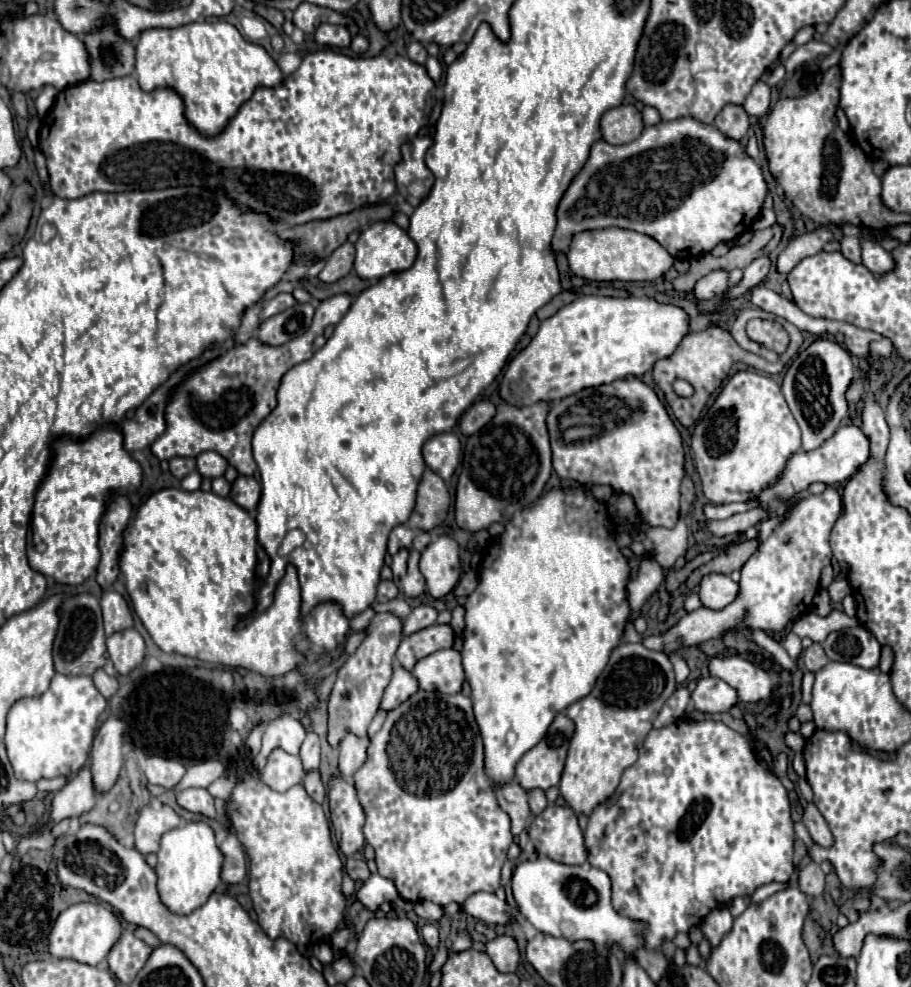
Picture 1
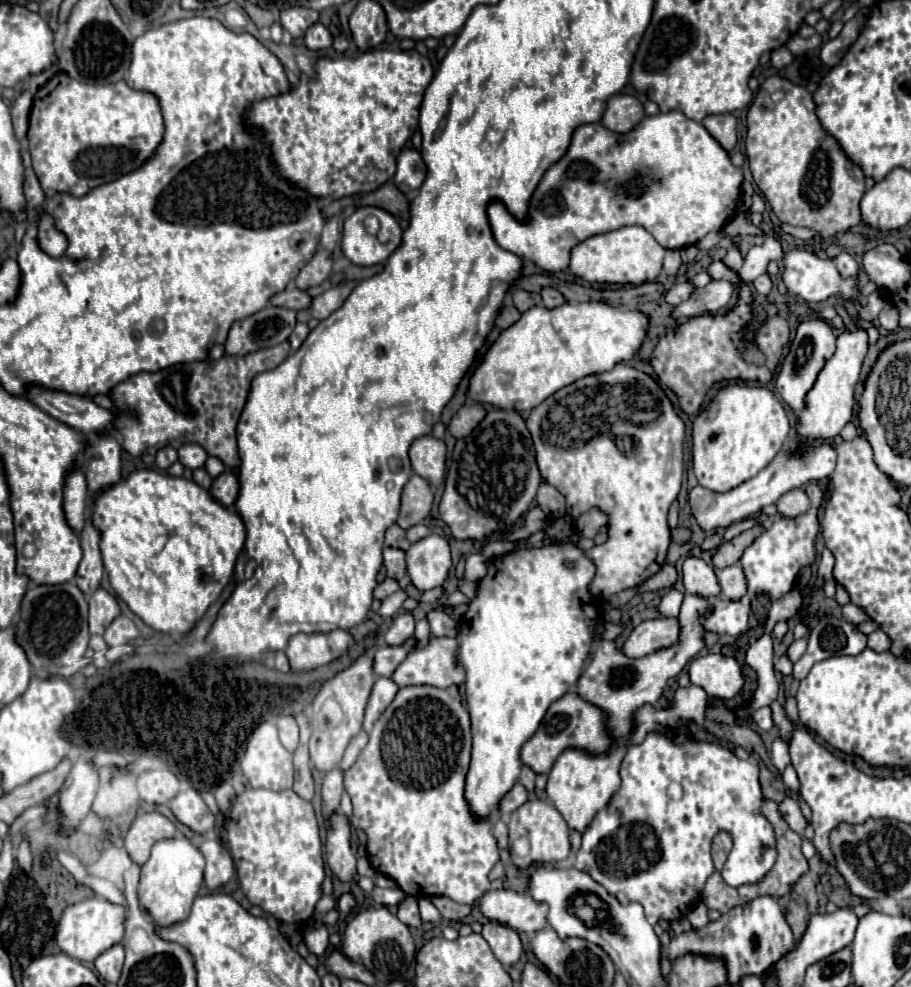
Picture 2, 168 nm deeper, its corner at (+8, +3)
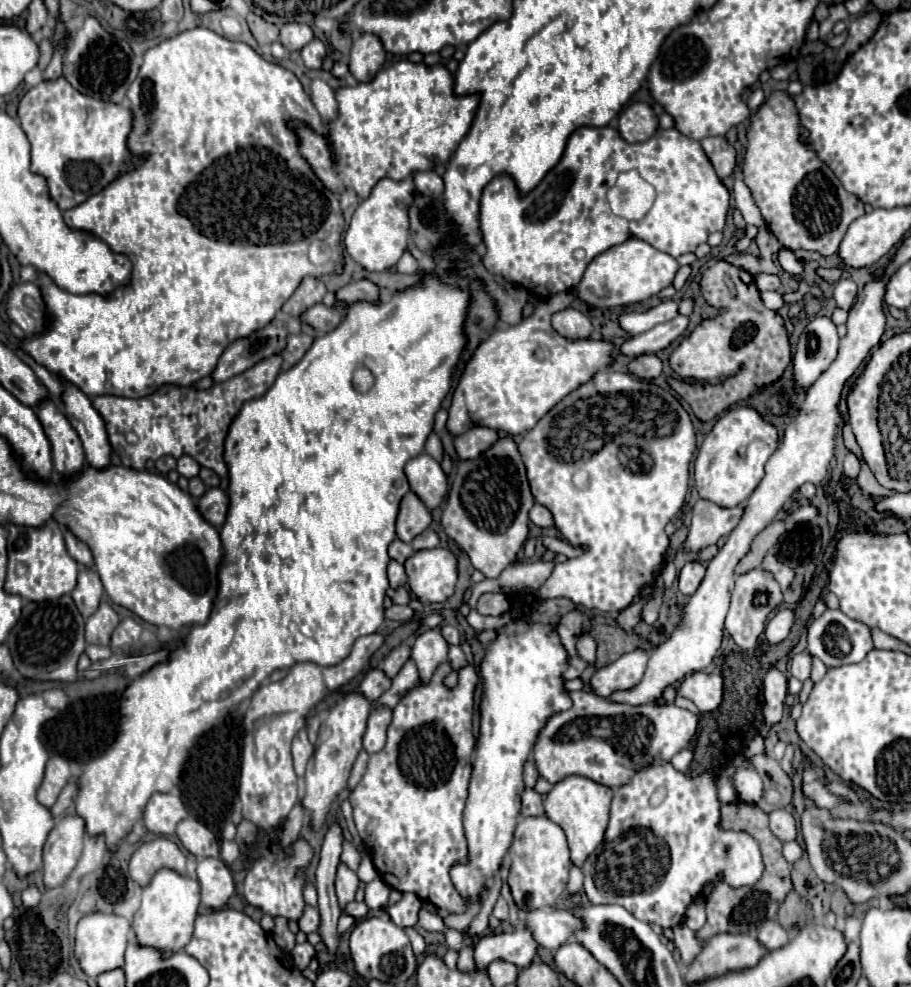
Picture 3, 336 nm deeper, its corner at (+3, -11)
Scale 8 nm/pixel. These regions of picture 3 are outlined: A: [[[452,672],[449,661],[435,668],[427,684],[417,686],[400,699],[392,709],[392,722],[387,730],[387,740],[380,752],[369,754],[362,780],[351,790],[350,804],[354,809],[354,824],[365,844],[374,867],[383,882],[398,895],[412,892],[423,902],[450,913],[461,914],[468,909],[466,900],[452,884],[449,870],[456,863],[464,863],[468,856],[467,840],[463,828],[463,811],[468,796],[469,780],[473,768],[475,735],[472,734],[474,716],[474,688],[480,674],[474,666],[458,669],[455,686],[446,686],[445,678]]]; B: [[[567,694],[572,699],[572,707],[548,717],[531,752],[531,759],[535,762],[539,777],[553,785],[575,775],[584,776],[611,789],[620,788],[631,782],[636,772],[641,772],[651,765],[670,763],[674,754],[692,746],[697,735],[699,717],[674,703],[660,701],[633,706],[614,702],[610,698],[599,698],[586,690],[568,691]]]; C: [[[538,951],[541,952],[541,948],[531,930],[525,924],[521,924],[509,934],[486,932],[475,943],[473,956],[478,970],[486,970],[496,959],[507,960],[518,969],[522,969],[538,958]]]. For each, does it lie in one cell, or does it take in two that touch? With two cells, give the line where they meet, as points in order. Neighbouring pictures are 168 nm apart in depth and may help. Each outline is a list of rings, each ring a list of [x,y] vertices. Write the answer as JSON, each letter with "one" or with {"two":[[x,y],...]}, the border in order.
{"A":"one","B":"one","C":"one"}

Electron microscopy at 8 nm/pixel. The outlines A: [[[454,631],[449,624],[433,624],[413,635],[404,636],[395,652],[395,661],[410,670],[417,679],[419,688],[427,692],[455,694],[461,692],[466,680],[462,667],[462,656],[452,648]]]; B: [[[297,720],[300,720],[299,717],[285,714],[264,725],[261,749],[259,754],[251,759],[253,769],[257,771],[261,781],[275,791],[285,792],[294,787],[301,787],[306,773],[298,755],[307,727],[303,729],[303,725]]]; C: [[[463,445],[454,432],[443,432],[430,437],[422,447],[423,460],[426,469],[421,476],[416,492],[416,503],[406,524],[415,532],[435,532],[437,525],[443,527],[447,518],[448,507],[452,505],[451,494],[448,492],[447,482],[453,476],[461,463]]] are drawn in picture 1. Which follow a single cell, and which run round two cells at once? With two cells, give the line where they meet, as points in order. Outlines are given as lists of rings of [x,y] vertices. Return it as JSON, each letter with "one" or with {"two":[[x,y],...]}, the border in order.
{"A":{"two":[[451,648],[441,648],[423,656],[411,670]]},"B":{"two":[[297,756],[276,747],[266,757],[265,764],[258,773]]},"C":{"two":[[426,468],[430,468],[446,483]]}}

